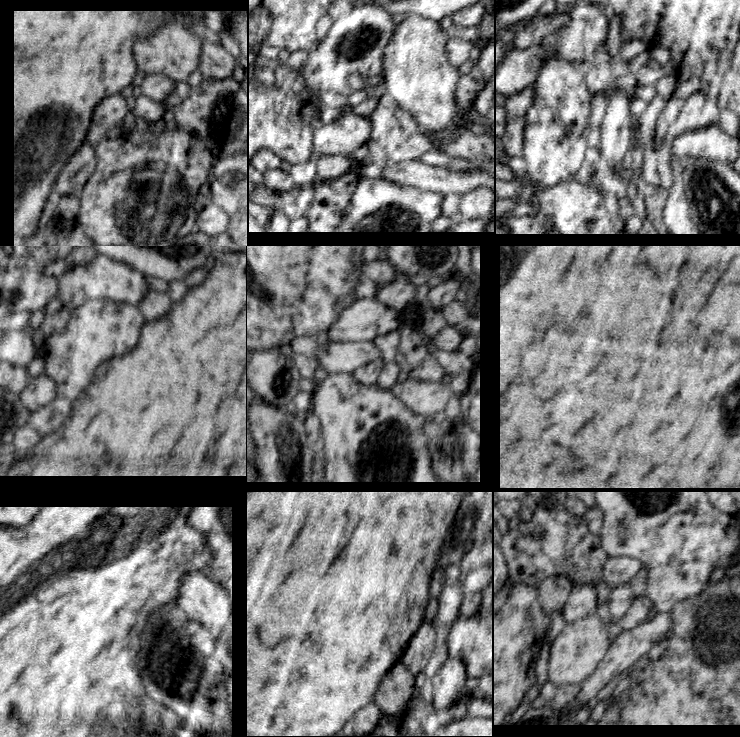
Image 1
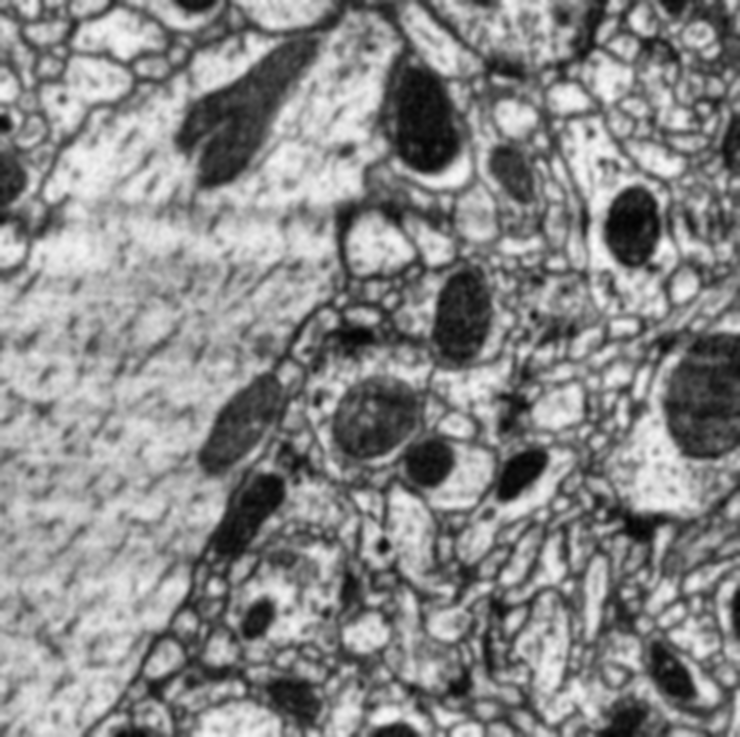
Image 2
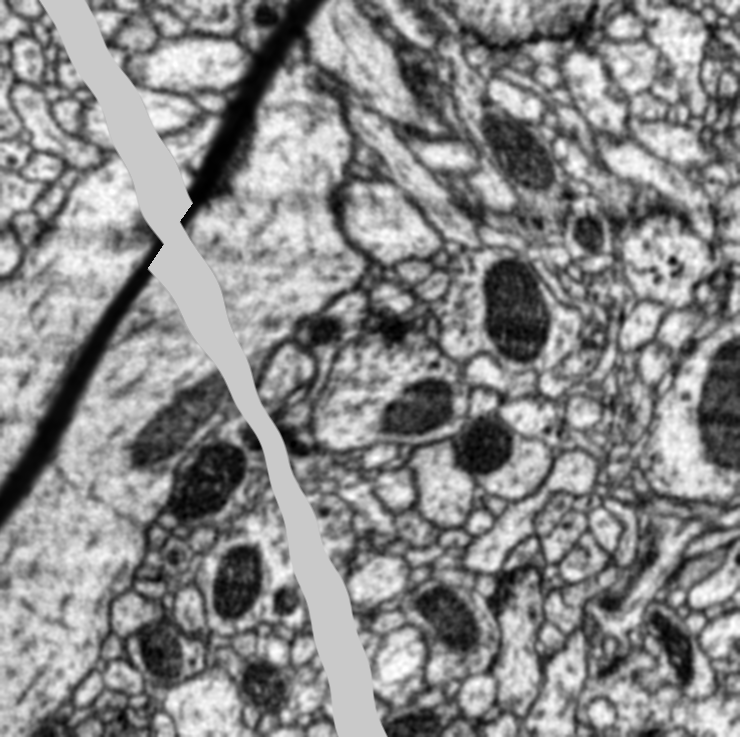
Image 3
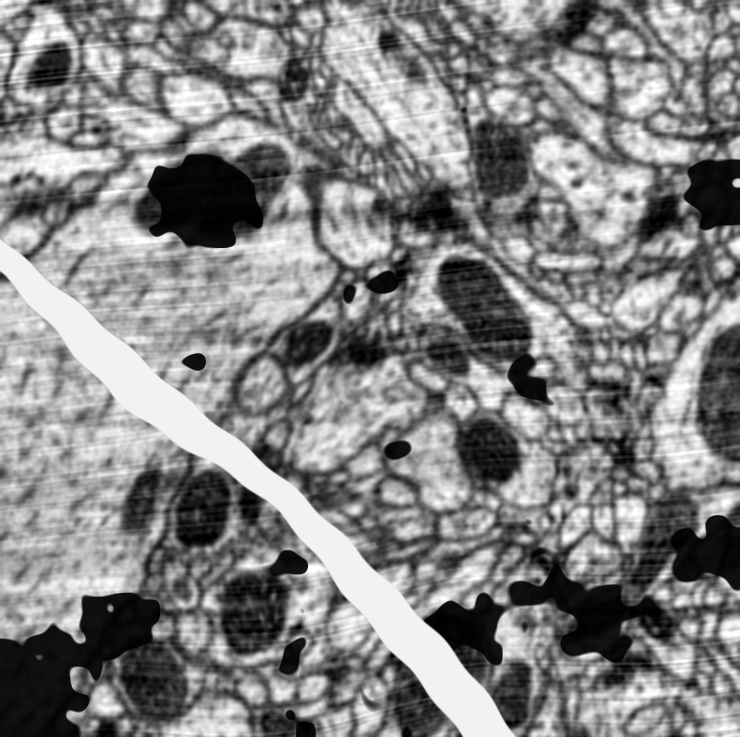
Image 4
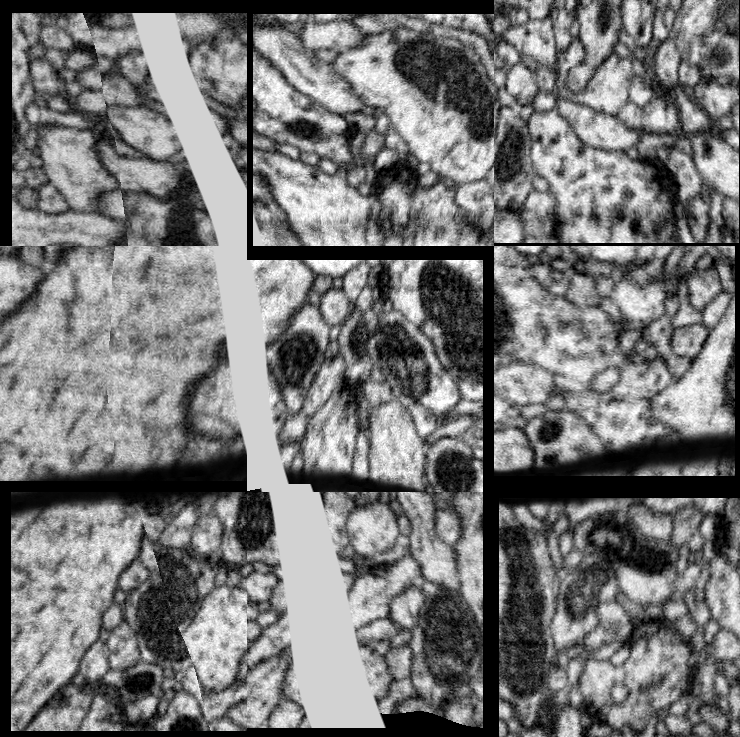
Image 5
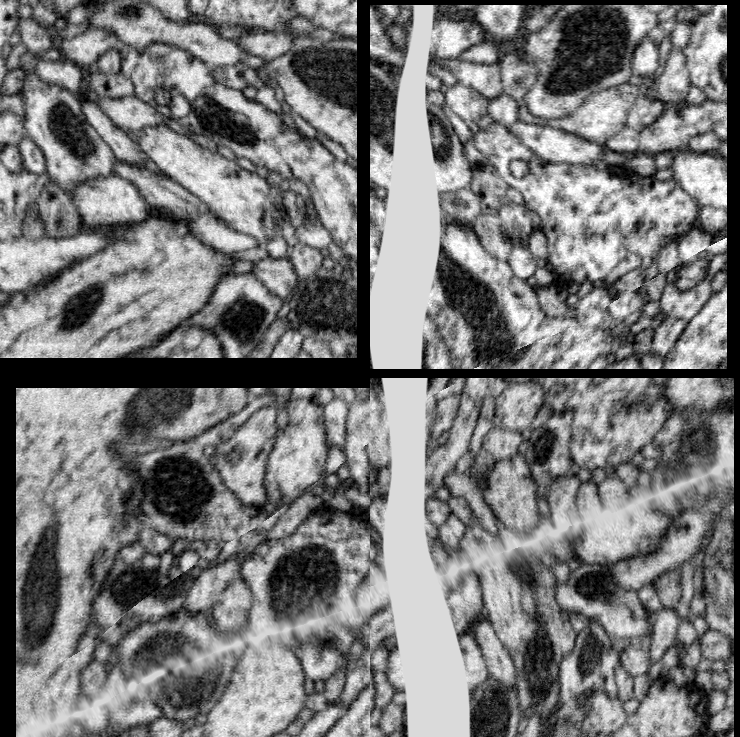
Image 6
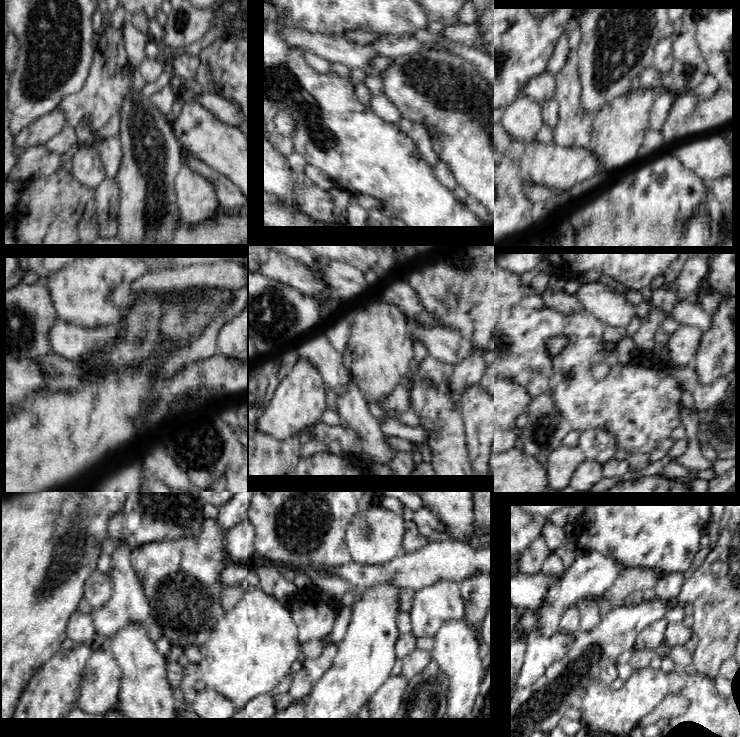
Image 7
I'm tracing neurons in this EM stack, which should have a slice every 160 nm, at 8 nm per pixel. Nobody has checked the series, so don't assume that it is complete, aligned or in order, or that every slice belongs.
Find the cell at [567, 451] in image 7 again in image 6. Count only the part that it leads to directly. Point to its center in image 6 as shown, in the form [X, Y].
[561, 501]

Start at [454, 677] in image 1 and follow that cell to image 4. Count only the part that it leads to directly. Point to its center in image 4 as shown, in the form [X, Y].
[194, 629]

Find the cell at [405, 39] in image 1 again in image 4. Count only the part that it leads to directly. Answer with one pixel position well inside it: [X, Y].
[427, 455]

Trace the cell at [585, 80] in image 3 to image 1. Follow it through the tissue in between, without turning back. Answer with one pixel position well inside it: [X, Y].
[375, 455]

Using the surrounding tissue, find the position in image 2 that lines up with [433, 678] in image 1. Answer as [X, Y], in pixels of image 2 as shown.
[200, 661]

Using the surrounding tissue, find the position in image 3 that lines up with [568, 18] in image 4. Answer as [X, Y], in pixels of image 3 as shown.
[557, 1]

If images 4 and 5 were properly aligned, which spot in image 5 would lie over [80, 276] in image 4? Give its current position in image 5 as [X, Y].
[55, 323]

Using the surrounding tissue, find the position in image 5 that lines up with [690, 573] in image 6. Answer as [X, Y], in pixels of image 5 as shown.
[698, 512]

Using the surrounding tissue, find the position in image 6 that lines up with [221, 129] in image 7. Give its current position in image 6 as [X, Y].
[165, 131]

